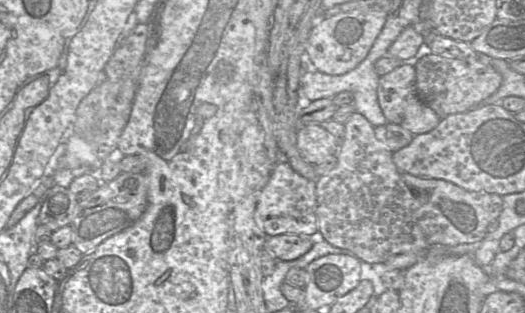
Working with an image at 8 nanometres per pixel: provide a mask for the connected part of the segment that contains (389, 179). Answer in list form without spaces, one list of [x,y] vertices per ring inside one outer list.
[[[354,112],[344,126],[345,136],[337,150],[336,167],[316,180],[318,230],[331,245],[351,251],[362,262],[384,263],[390,256],[426,252],[434,245],[480,243],[489,223],[499,217],[503,209],[501,195],[468,191],[447,180],[422,178],[401,171],[393,161],[394,152],[376,138],[373,125],[358,112]]]

